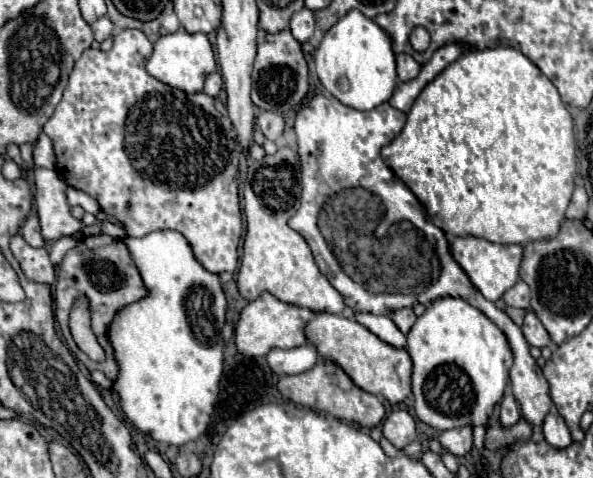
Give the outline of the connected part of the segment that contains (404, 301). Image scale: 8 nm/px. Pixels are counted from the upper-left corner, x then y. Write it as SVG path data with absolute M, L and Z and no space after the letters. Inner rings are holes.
M323 94L313 96L303 106L303 110L299 110L295 118L295 126L293 126L297 134L297 154L301 158L302 192L300 208L297 214L289 220L289 226L297 230L309 242L313 256L319 264L319 270L341 292L341 296L345 298L345 304L353 312L383 314L383 308L393 312L399 308L413 308L415 304L427 306L433 300L443 298L447 294L459 296L467 300L471 306L479 308L507 336L509 346L513 350L513 358L515 358L509 370L511 392L517 398L523 416L529 418L533 426L541 426L541 418L545 418L553 402L549 394L549 384L545 376L541 374L541 368L537 366L535 358L529 354L529 344L521 328L493 302L485 300L485 296L471 284L469 276L451 256L445 234L427 220L425 210L419 204L419 200L393 174L393 170L387 168L387 164L381 158L381 148L389 144L403 130L405 118L407 116L403 112L391 108L387 102L369 112L361 112L361 110L341 104L333 96L323 96Z

